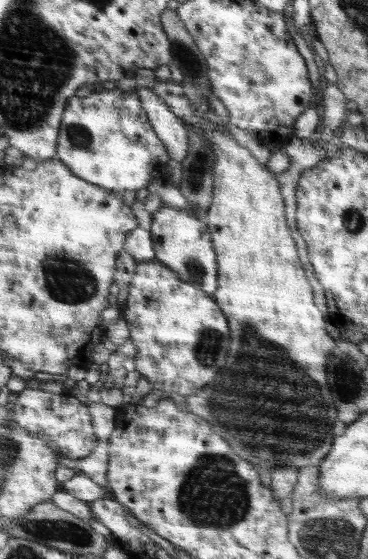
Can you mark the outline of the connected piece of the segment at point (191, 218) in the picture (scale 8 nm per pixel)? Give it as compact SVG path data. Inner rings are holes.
M165 205L152 214L150 238L154 246L154 260L168 266L181 280L193 284L207 295L213 295L213 292L217 291L216 254L205 220L200 220L187 210Z

